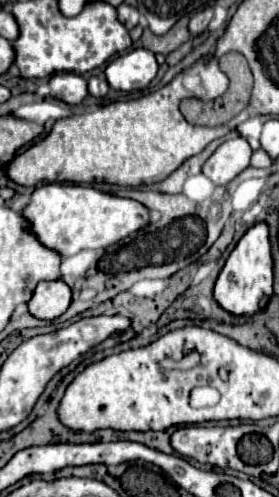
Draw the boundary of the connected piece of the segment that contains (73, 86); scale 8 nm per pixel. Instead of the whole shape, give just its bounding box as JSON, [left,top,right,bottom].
[50,73,88,105]

